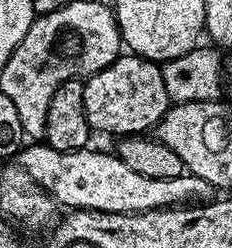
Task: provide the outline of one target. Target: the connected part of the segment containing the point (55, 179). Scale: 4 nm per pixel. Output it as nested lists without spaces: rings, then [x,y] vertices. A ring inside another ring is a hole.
[[[27,143],[19,150],[17,162],[27,172],[26,180],[39,185],[50,195],[52,202],[59,201],[68,210],[92,209],[93,211],[113,211],[114,213],[140,213],[150,209],[170,209],[182,207],[188,203],[206,203],[212,200],[213,190],[205,179],[197,179],[184,175],[177,179],[149,179],[146,175],[137,175],[130,167],[125,167],[121,159],[114,153],[98,153],[94,147],[77,151],[53,151],[46,143]]]

